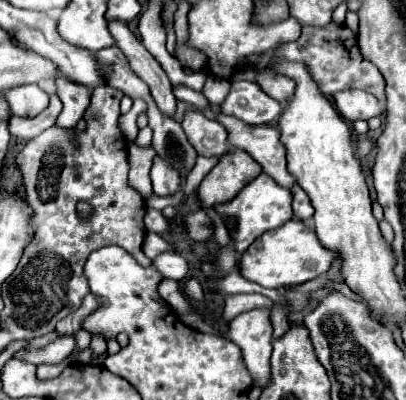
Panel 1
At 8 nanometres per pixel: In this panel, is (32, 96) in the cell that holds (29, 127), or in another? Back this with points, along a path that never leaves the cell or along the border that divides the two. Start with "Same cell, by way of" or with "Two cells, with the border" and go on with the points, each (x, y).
Two cells, with the border (14, 117), (35, 118), (35, 116), (38, 116), (39, 114), (41, 114), (41, 112), (44, 112), (49, 107), (50, 95)

